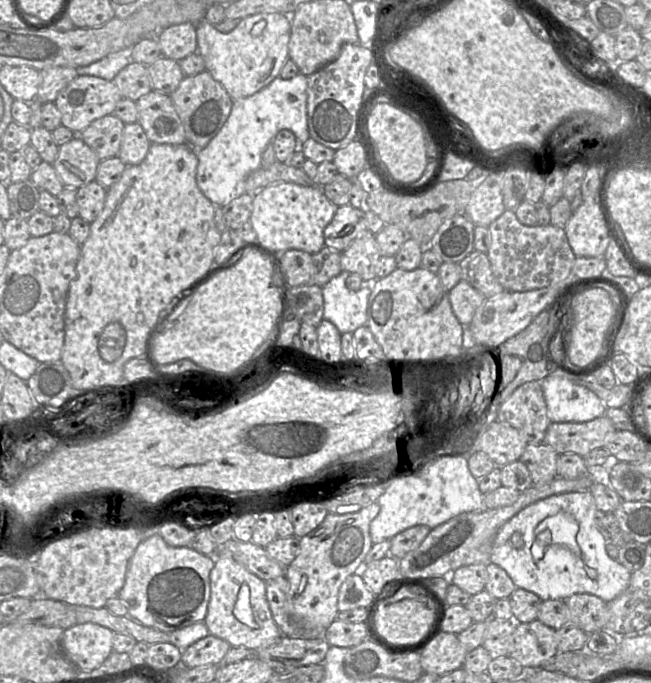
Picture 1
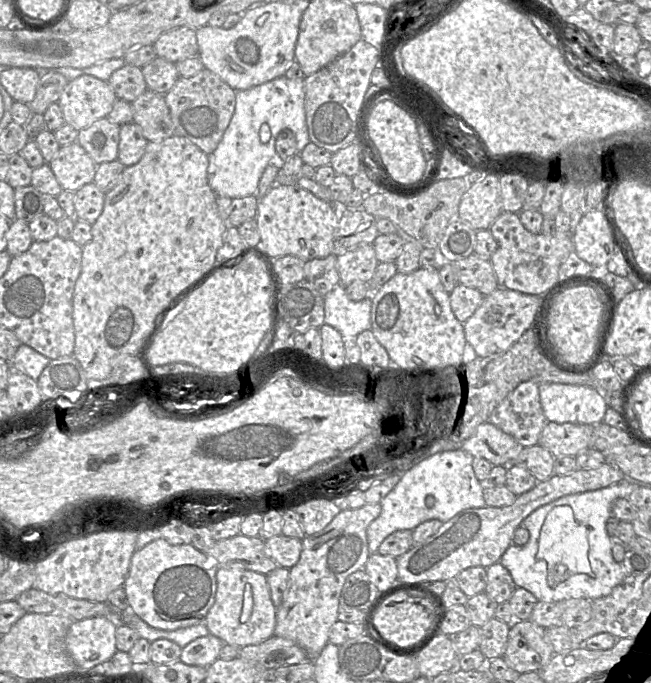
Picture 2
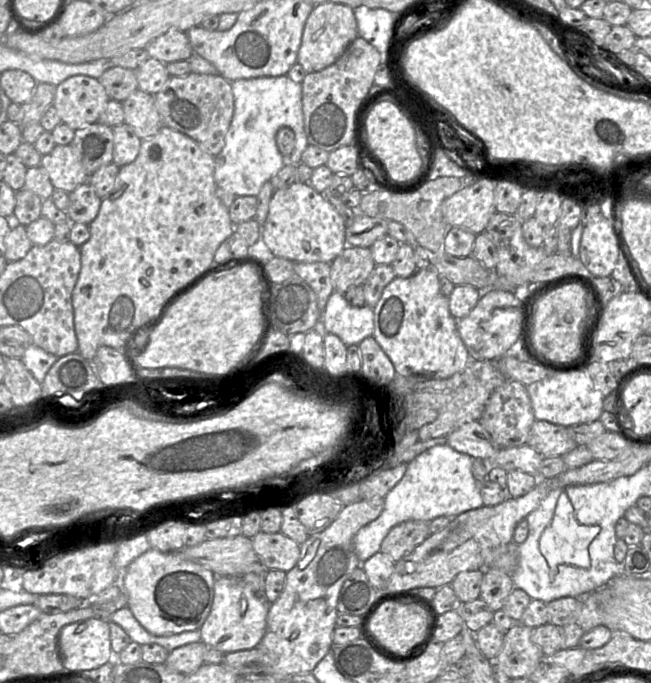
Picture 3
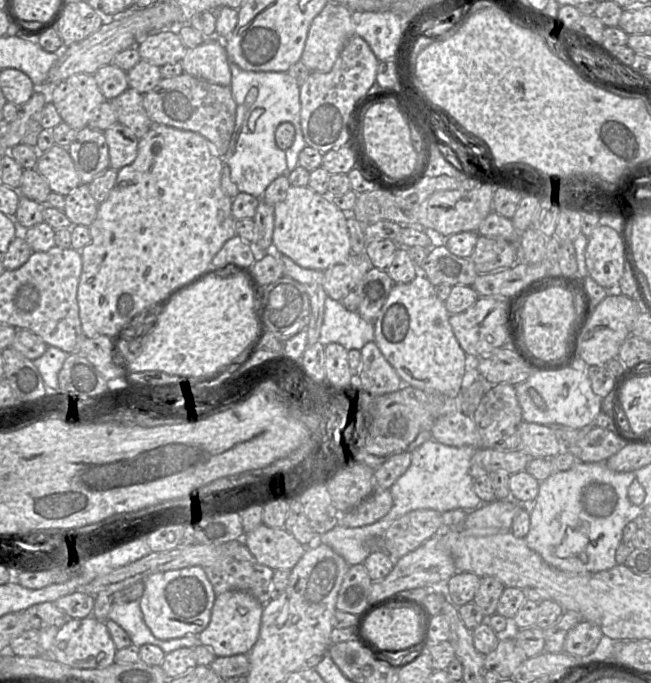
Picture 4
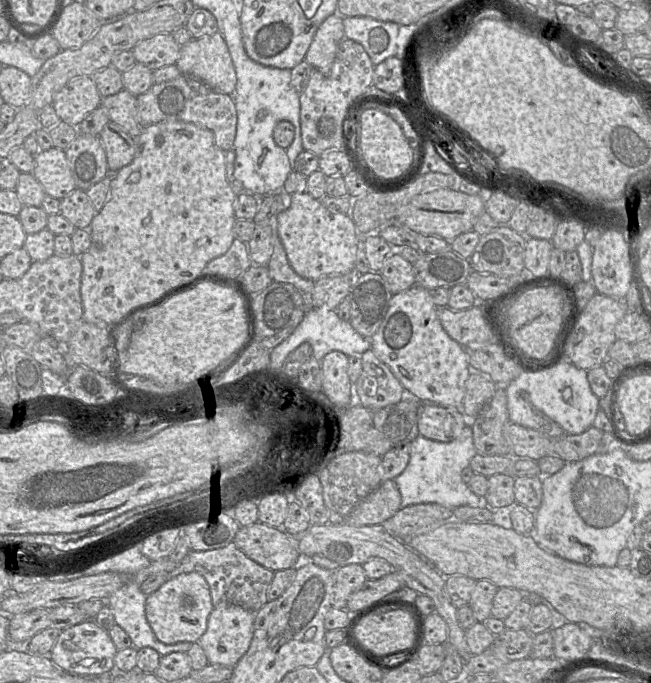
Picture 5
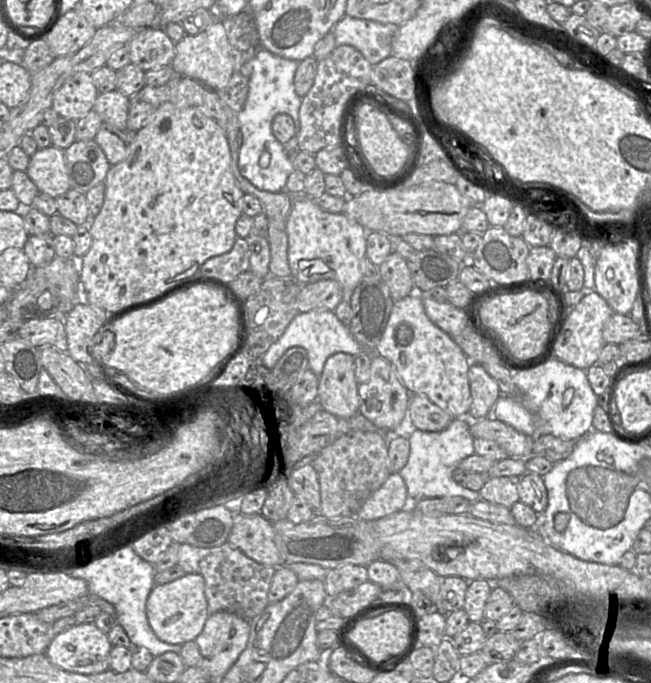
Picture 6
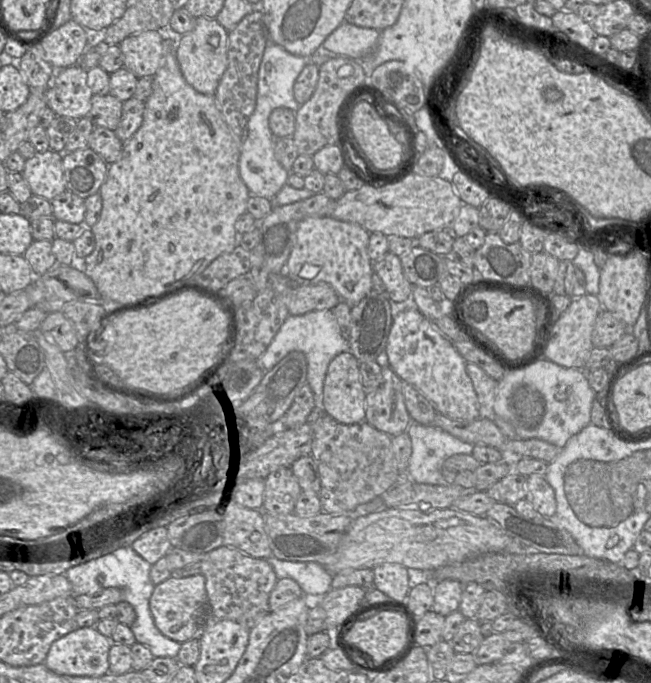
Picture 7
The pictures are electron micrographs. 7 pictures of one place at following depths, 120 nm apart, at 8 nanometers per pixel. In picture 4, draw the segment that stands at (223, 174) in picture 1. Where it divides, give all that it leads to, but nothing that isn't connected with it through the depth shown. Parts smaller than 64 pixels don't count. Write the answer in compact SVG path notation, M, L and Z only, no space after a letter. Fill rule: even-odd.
M231 62L231 91L236 102L236 123L229 148L223 156L223 164L230 168L233 182L239 192L262 198L267 187L279 176L287 175L298 166L298 156L307 146L301 127L300 86L287 72L255 72L246 71ZM251 88L258 89L258 97L251 106L246 106L246 96ZM284 122L290 122L295 128L294 142L286 151L281 150L275 141L277 127Z

